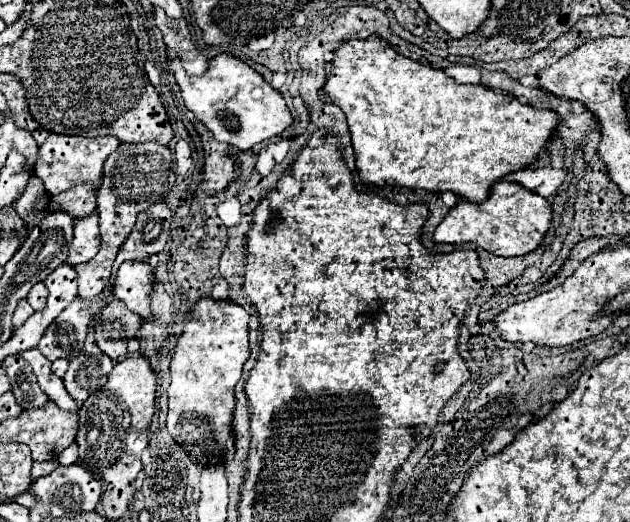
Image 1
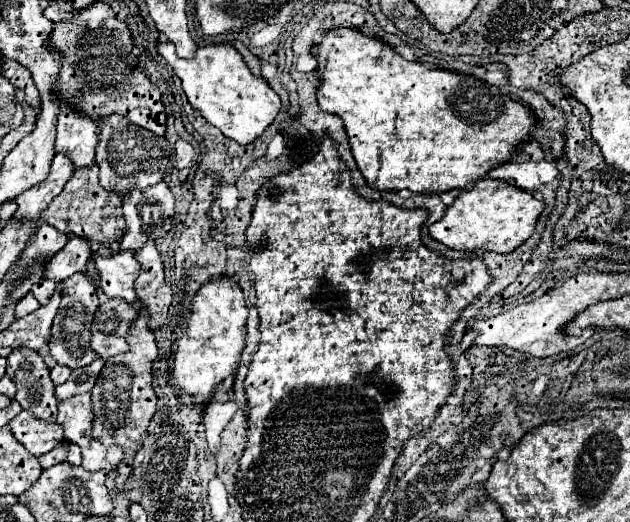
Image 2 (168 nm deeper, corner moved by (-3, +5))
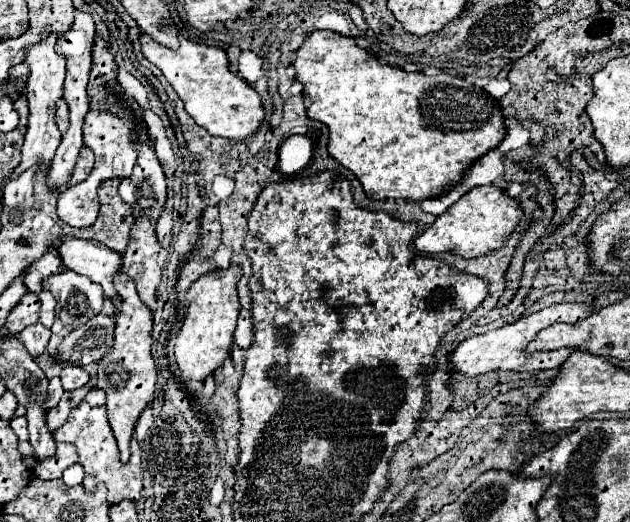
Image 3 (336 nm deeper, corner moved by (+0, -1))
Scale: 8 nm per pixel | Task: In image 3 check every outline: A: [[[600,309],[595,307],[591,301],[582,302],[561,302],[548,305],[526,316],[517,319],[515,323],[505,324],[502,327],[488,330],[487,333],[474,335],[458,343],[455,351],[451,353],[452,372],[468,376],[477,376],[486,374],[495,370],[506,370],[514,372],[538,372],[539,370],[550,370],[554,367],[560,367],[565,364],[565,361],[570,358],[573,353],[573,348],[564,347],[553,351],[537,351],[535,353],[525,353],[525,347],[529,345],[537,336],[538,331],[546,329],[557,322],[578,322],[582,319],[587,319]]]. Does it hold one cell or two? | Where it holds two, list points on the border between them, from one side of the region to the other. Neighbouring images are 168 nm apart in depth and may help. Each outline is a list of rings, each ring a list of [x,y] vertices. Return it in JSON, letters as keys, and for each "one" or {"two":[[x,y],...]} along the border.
{"A":"one"}

